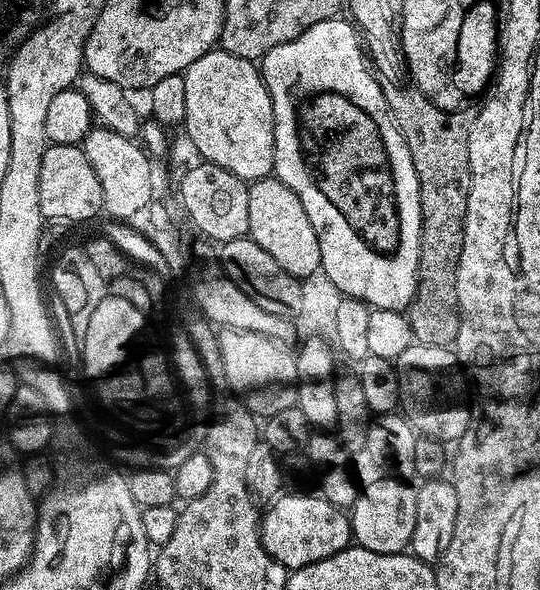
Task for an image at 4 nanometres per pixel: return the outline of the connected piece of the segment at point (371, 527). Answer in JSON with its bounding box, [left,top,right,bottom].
[351,478,417,558]

